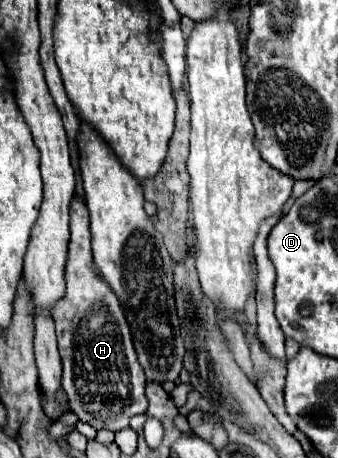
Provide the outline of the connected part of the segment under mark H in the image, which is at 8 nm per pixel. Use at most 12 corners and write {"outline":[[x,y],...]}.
{"outline":[[70,204],[52,308],[68,406],[118,432],[148,406],[120,300]]}

